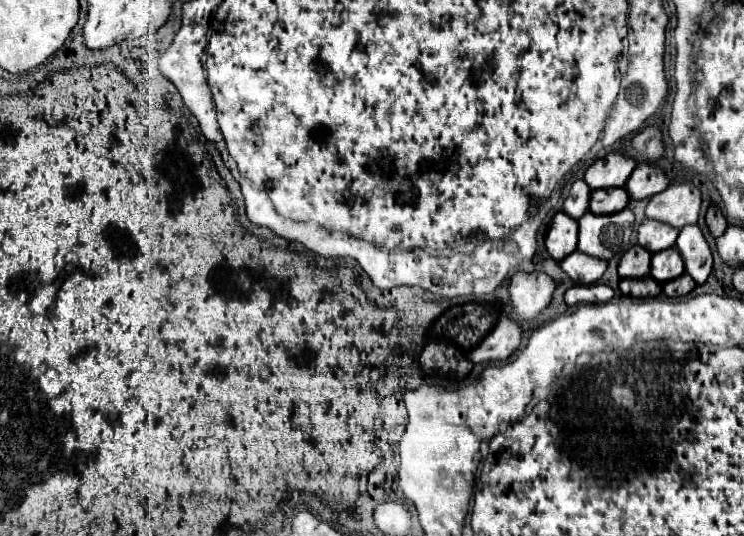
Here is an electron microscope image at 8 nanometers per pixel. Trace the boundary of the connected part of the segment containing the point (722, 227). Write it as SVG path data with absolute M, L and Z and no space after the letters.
M709 206L707 216L705 216L705 222L707 222L709 232L713 234L713 238L723 236L723 232L727 230L727 220L725 220L725 216L721 214L721 210L715 208L715 206Z

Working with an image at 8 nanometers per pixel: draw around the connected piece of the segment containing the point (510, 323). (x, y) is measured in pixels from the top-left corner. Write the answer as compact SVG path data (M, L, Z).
M503 318L497 326L487 334L487 338L471 352L469 360L473 364L489 362L489 360L507 360L521 342L521 328L515 320Z

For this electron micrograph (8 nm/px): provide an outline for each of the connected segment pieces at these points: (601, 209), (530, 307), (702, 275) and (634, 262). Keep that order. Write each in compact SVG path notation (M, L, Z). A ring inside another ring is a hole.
M619 188L619 190L593 190L589 212L595 216L615 214L615 212L621 212L627 206L627 202L629 202L629 198L623 188Z
M517 272L509 284L509 300L515 320L527 322L539 316L551 302L555 282L541 272Z
M697 224L695 226L685 226L679 232L675 248L683 256L685 272L697 284L705 284L705 280L709 278L711 268L713 268L713 258L711 258L711 250L709 250L699 226Z
M633 246L623 254L619 262L619 276L621 278L645 278L649 276L649 264L651 264L651 254L643 250L641 246Z

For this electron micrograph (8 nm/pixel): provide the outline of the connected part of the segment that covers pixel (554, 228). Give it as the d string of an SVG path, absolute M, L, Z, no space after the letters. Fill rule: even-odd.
M557 212L545 234L545 248L549 256L561 262L565 256L577 250L577 222L563 212Z

